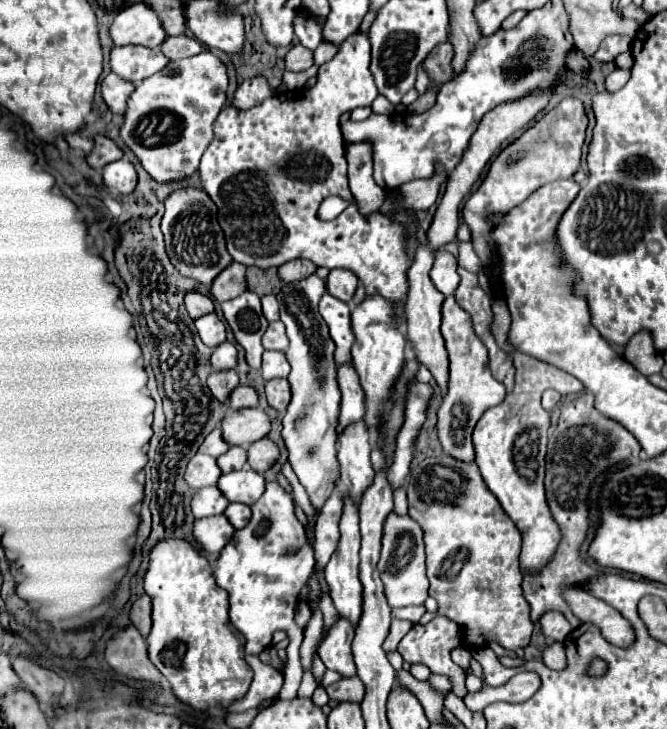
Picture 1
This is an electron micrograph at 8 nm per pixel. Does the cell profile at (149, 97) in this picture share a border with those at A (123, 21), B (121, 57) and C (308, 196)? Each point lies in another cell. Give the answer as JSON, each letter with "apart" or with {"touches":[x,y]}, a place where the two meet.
{"A":"apart","B":{"touches":[154,73]},"C":{"touches":[211,140]}}

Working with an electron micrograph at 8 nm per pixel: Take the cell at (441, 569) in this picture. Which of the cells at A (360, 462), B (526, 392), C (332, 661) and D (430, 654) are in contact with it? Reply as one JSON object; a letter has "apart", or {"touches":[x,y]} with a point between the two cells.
{"A":"apart","B":{"touches":[504,512]},"C":"apart","D":{"touches":[454,622]}}

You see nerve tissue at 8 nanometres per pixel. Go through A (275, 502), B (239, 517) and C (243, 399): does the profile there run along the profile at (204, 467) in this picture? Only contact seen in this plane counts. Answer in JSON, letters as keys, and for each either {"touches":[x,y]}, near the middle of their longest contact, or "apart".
{"A":"apart","B":"apart","C":"apart"}

